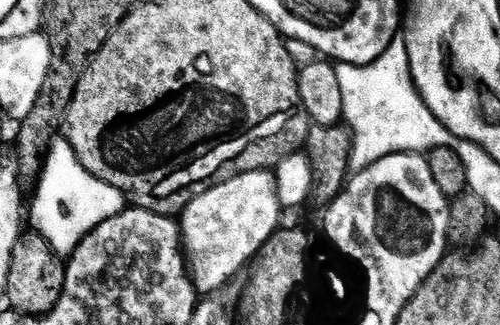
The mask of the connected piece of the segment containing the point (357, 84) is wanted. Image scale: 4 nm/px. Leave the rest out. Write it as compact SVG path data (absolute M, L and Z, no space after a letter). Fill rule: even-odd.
M377 69L339 70L339 85L342 86L344 101L343 117L354 134L353 163L356 168L370 167L375 161L389 155L422 154L456 144L456 136L422 98L408 69L373 70Z

